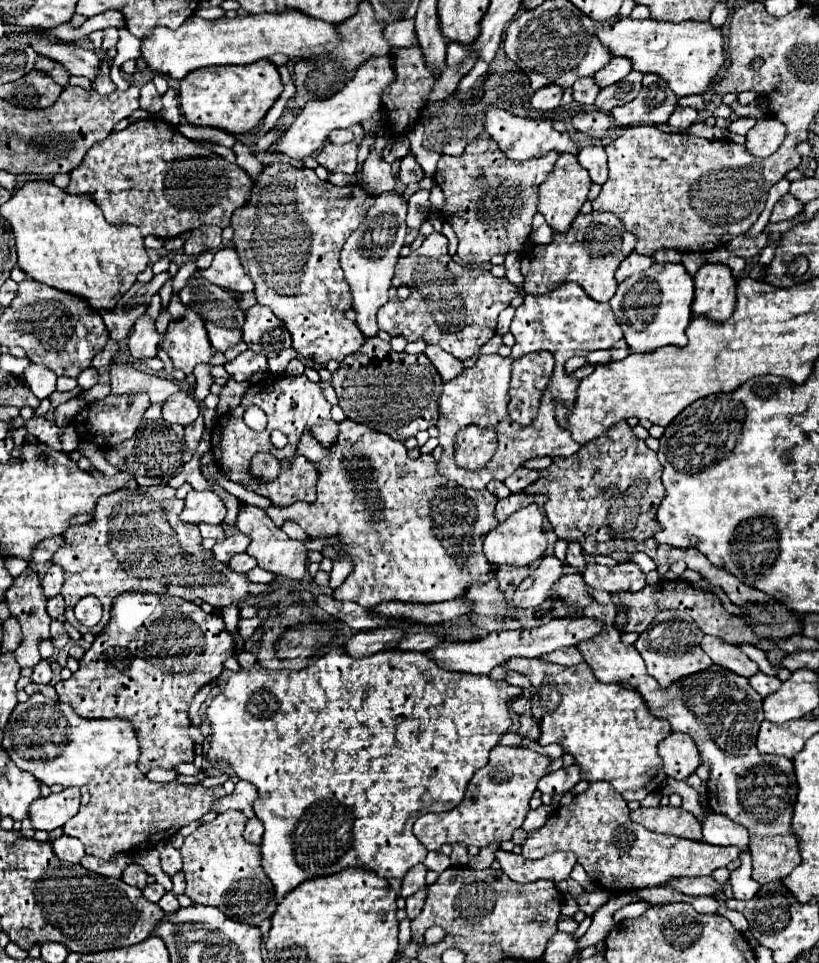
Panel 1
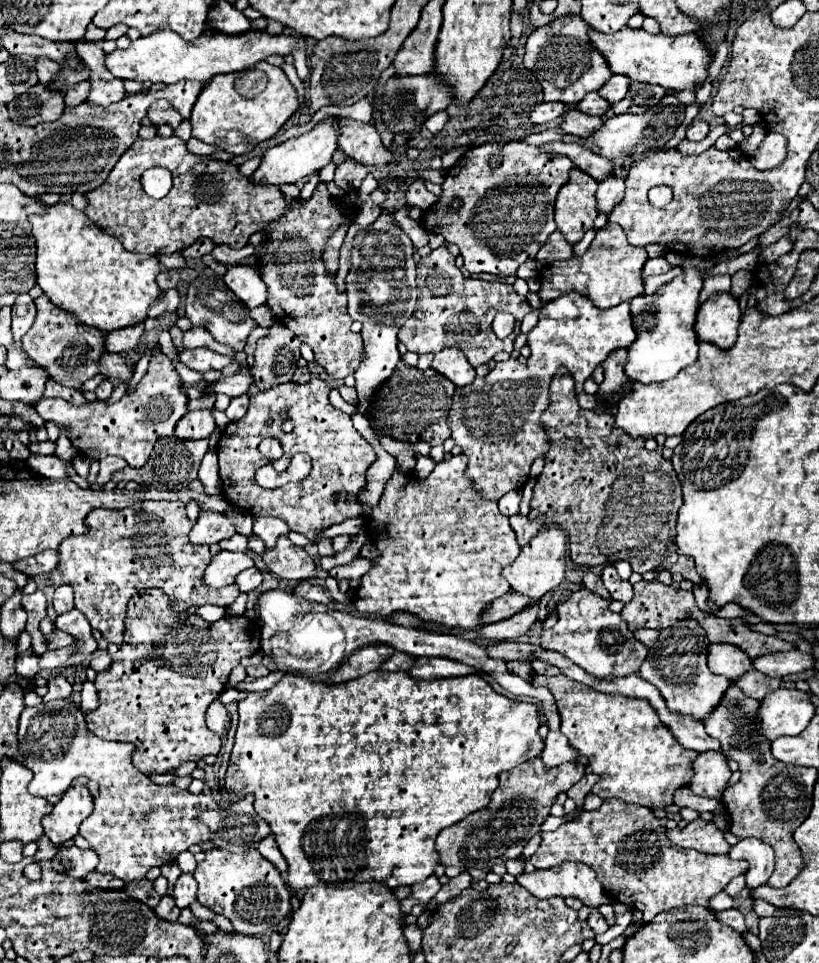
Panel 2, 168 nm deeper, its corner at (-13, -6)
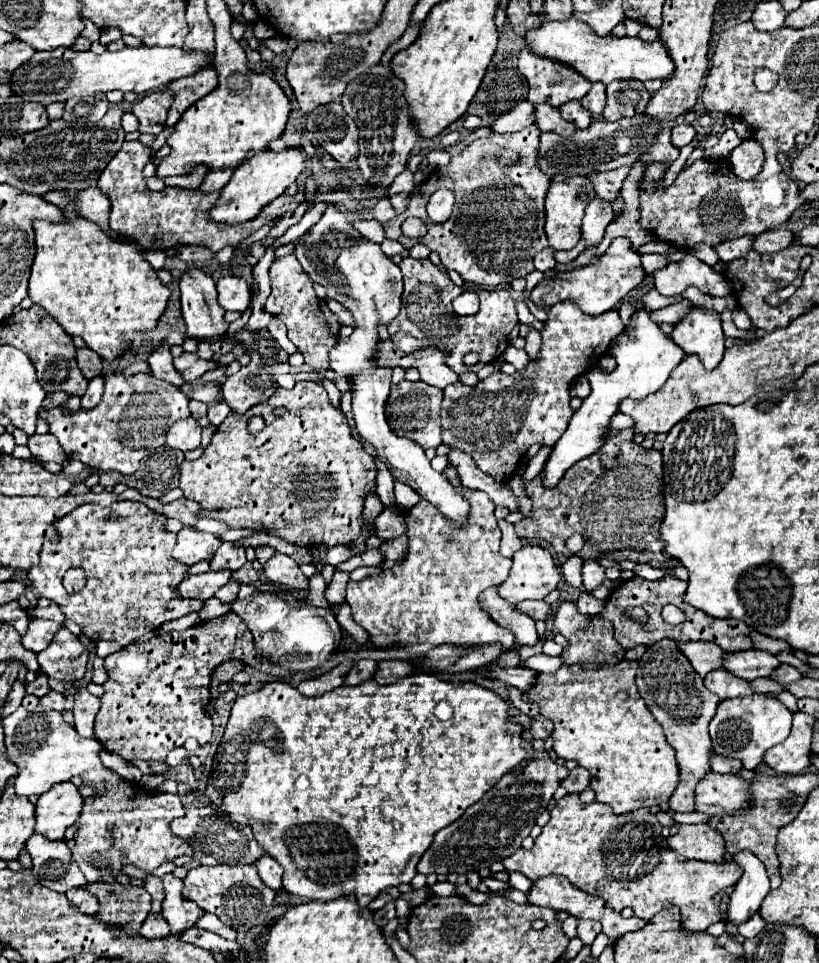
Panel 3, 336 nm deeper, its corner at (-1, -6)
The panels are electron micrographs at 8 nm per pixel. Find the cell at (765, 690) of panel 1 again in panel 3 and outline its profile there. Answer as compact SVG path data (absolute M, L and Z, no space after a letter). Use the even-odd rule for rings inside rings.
M715 669L705 677L705 685L709 691L719 695L719 699L735 699L753 695L753 685L747 679L739 679L731 675L727 669Z

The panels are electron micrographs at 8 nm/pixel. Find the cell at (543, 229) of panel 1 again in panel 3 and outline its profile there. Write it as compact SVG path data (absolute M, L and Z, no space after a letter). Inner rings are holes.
M545 247L541 249L537 255L535 255L535 269L539 271L547 271L547 269L553 269L557 265L555 261L555 249L553 247Z

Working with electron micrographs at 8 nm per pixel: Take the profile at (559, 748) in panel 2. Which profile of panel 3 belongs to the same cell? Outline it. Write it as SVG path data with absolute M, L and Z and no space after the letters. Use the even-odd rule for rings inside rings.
M539 715L539 717L533 719L531 727L523 731L523 739L529 741L529 743L531 743L531 741L537 741L537 739L545 741L545 739L551 737L551 733L553 733L553 723L551 723L549 719L545 719L543 715Z

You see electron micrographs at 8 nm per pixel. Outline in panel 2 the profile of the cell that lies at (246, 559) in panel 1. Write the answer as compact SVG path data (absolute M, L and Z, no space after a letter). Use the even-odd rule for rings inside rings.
M255 567L243 571L243 573L239 573L239 575L235 577L235 585L237 585L237 589L239 589L241 593L249 593L249 591L257 589L261 581L263 581L263 575L261 575L259 569L255 569Z

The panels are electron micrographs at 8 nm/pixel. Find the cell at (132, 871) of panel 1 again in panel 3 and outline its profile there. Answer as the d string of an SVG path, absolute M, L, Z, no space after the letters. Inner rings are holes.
M89 883L87 891L99 899L99 919L103 923L115 923L139 933L141 923L151 911L151 895L145 887L119 885L119 883Z

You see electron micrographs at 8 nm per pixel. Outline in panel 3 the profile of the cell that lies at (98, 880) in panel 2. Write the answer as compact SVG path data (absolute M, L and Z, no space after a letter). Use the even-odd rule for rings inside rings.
M73 887L69 889L67 893L67 899L83 913L89 913L89 915L95 915L99 911L99 901L95 895L91 895L85 887Z

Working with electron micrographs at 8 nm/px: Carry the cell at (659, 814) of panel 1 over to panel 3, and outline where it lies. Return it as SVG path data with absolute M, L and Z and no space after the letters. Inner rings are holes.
M679 825L677 833L667 837L667 845L687 857L699 861L723 861L725 843L717 829L709 825Z

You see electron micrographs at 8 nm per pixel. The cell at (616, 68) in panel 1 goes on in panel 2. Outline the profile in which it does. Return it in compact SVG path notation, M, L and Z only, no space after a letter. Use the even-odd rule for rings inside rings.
M613 75L609 79L609 83L605 83L603 89L599 89L599 95L603 99L607 99L609 105L613 105L613 103L617 103L625 97L625 93L629 89L629 83L631 83L631 79L627 79L625 75Z

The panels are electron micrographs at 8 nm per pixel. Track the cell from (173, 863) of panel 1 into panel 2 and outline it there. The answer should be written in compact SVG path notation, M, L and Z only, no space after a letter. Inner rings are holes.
M183 873L177 879L177 883L173 887L173 899L175 899L175 905L179 909L189 907L197 899L197 883L195 883L195 877L193 875Z

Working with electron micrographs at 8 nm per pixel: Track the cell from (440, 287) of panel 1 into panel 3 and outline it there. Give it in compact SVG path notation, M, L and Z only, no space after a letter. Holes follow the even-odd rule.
M405 257L399 263L403 271L405 291L403 291L403 307L401 313L389 323L389 335L391 341L403 351L413 353L423 347L441 347L449 351L447 363L457 373L463 373L469 369L469 365L463 363L463 357L467 353L477 353L479 363L475 363L471 369L477 373L485 363L497 359L505 351L505 339L511 333L511 329L519 323L517 311L513 305L513 297L507 289L481 289L481 311L475 315L457 315L453 311L453 299L459 297L465 289L457 287L447 273L443 273L439 267L435 267L429 259L413 259Z

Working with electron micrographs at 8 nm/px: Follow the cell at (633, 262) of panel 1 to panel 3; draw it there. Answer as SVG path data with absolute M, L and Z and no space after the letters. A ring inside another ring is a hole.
M641 255L641 263L643 263L643 269L647 275L663 269L669 261L663 257L663 255Z

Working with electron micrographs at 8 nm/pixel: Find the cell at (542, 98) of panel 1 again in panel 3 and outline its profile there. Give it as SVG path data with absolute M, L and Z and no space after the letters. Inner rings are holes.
M523 101L523 103L517 103L509 113L501 115L491 125L491 129L495 133L513 133L513 131L521 131L533 123L535 123L535 105L529 101Z

